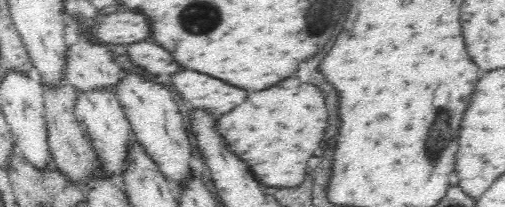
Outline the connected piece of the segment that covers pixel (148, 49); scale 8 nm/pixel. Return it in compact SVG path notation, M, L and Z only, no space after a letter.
M155 40L131 43L123 48L121 53L123 57L128 57L128 61L138 62L143 70L150 70L156 76L167 78L184 69L174 54L170 50L165 50L163 45Z

